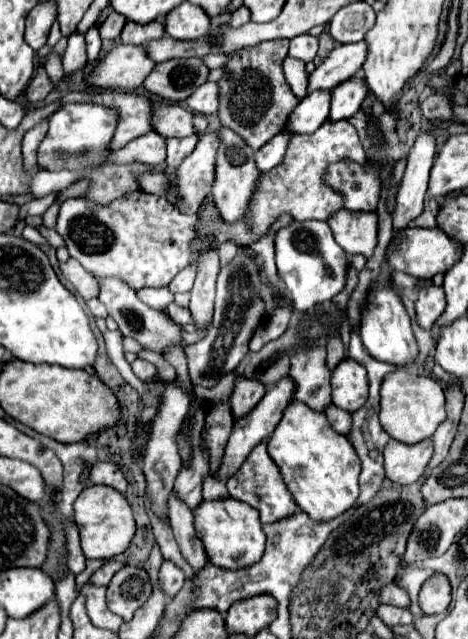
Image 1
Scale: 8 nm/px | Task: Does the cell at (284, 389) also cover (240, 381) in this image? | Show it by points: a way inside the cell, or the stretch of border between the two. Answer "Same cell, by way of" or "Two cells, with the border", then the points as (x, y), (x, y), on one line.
Two cells, with the border (236, 419), (246, 416), (253, 408), (255, 408), (255, 406), (257, 406), (257, 404), (261, 401), (261, 398), (265, 396), (267, 388)

